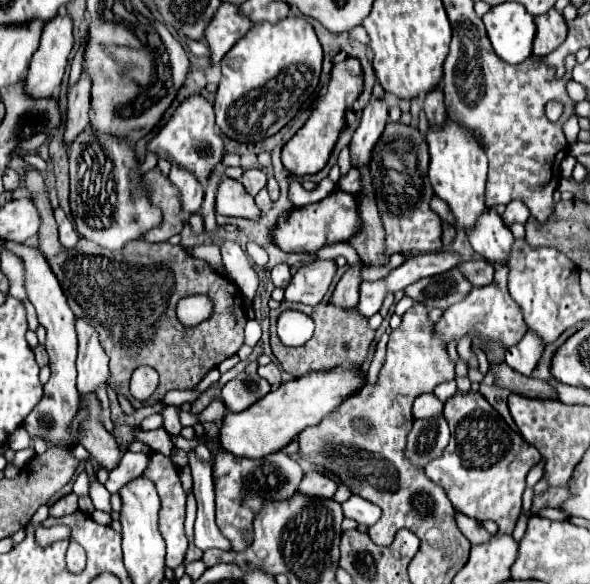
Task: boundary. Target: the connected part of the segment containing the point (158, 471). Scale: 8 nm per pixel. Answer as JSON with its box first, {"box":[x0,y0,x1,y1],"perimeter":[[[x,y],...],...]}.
{"box":[144,454,188,568],"perimeter":[[[152,454],[150,456],[150,466],[146,468],[144,476],[152,478],[154,484],[156,484],[156,490],[160,494],[160,500],[162,500],[162,508],[160,508],[160,532],[162,532],[162,538],[166,540],[166,566],[170,568],[176,568],[184,562],[184,556],[186,556],[186,550],[188,550],[188,538],[184,534],[184,514],[186,514],[186,492],[180,484],[180,478],[178,478],[178,468],[172,464],[170,458],[162,456],[162,454]]]}

